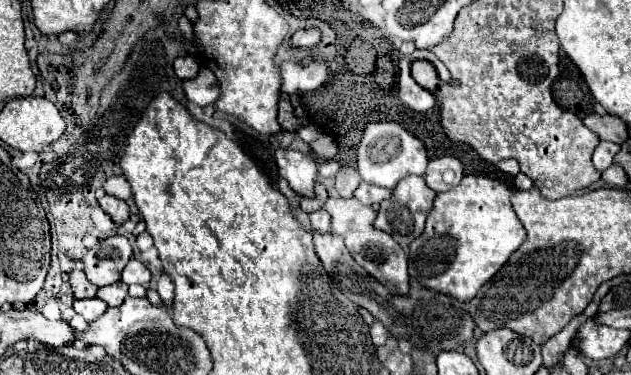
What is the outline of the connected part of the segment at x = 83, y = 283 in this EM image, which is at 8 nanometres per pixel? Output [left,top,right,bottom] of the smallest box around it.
[69,269,97,299]

